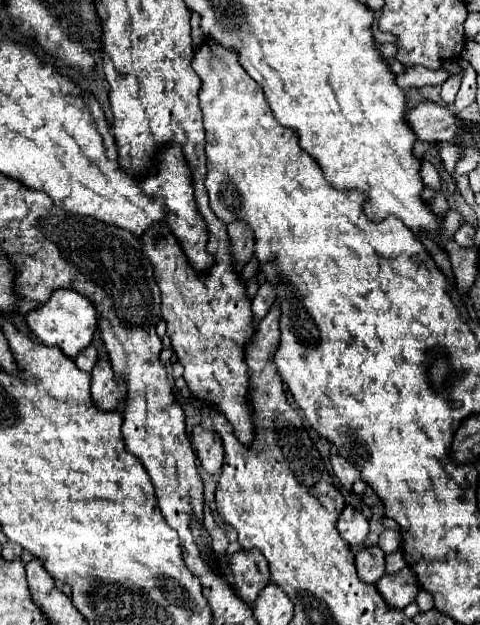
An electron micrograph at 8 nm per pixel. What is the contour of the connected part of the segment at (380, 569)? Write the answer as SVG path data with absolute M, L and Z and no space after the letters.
M364 547L356 555L356 571L364 583L376 583L384 575L384 553L380 547Z

